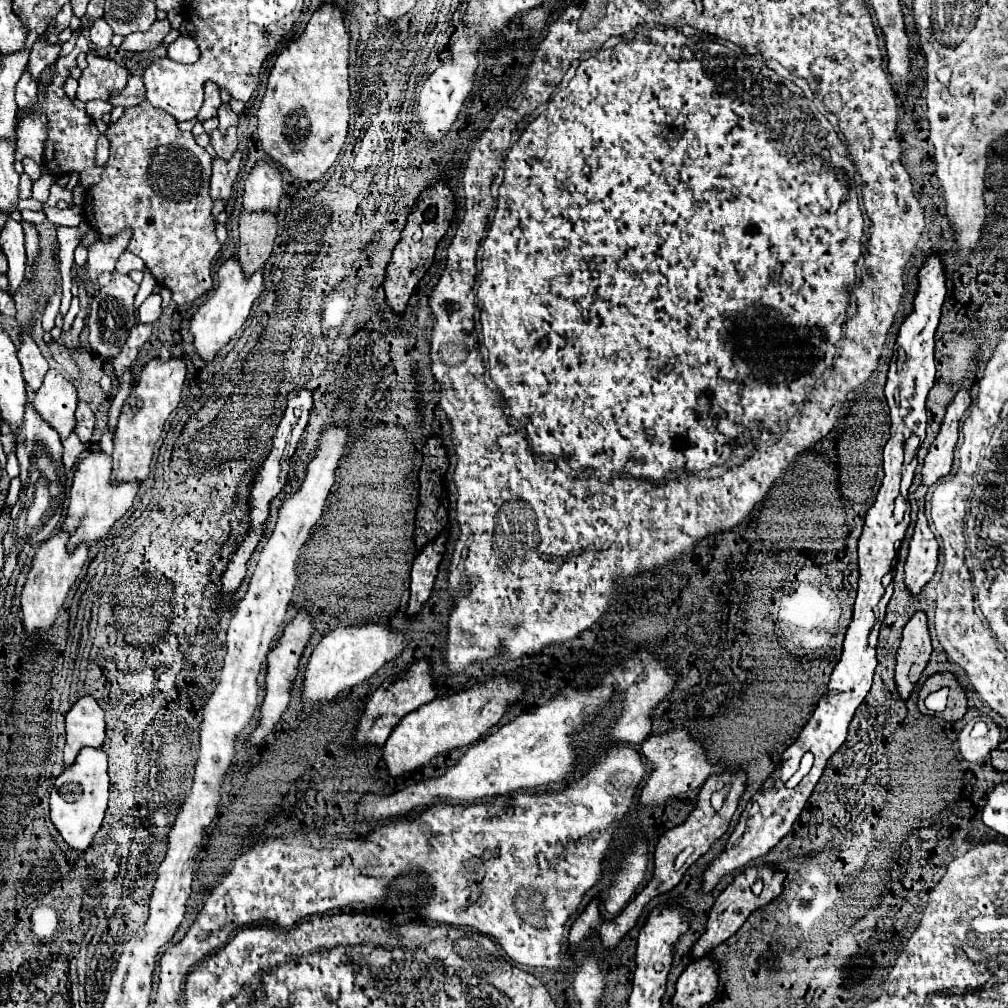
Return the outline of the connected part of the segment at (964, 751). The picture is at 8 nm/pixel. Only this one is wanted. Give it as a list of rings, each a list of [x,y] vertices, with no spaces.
[[[981,718],[973,724],[971,732],[969,732],[969,724],[959,732],[959,752],[963,756],[963,760],[967,762],[979,762],[983,758],[989,756],[991,750],[995,750],[999,746],[999,726],[989,720],[989,718]]]

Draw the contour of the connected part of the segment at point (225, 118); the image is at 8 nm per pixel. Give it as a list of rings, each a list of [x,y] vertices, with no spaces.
[[[221,104],[219,106],[217,118],[219,118],[219,128],[221,130],[227,130],[229,126],[235,126],[237,124],[237,114],[229,108],[229,104]]]

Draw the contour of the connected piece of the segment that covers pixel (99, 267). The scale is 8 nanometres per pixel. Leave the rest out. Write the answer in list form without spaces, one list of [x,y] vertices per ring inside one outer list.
[[[121,230],[115,236],[111,236],[111,240],[107,240],[107,242],[103,242],[103,240],[93,242],[87,248],[89,250],[89,260],[83,268],[83,278],[95,282],[97,274],[113,270],[115,262],[125,252],[129,240],[131,240],[131,230]]]

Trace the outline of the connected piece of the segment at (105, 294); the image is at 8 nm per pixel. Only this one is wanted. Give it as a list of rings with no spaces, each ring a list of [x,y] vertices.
[[[117,270],[111,272],[111,282],[93,296],[89,316],[87,316],[87,326],[89,326],[89,342],[91,348],[101,354],[103,358],[113,358],[119,354],[119,348],[123,346],[123,340],[127,338],[127,332],[135,324],[133,316],[133,298],[135,292],[139,290],[139,284],[135,284],[127,274],[121,274]]]

